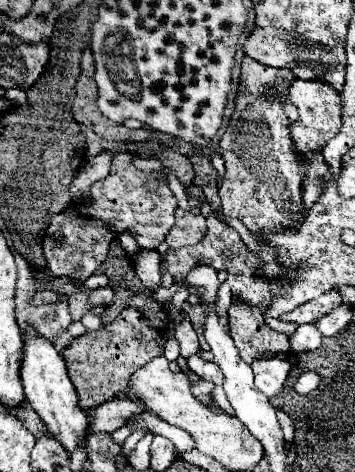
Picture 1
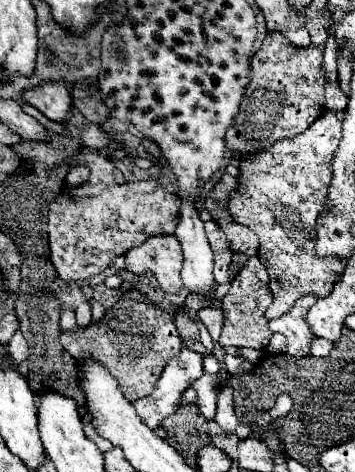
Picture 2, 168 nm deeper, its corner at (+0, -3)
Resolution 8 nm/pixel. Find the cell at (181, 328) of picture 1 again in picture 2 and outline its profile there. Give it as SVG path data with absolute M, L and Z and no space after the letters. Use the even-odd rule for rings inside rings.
M184 347L166 365L154 393L134 403L138 415L146 421L150 429L160 429L162 421L174 413L174 407L180 403L184 391L202 375L202 355Z

